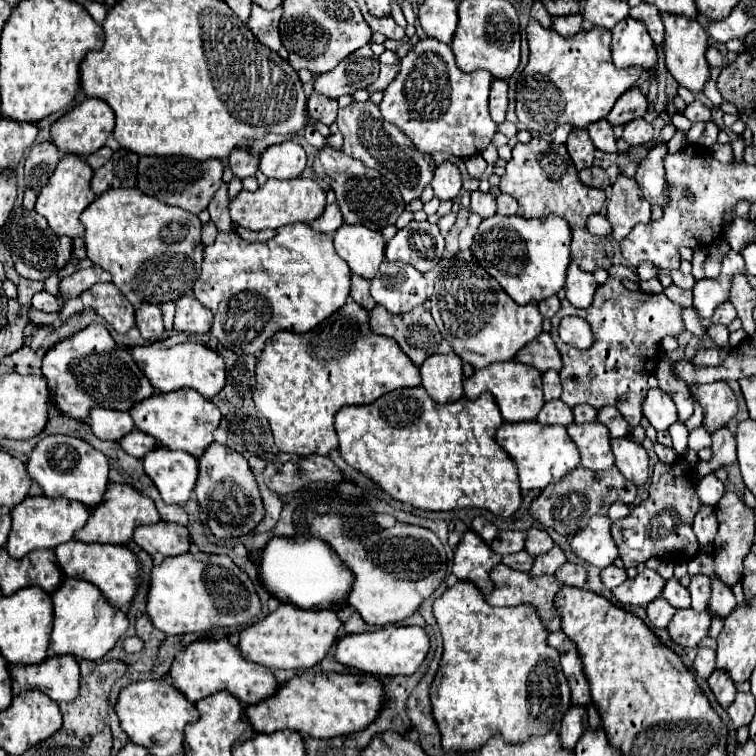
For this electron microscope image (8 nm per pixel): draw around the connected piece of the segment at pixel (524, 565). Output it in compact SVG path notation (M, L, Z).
M520 551L520 553L516 553L516 555L502 557L502 563L504 563L504 565L508 565L508 567L512 567L512 569L516 569L516 571L524 571L524 573L532 567L532 561L534 561L534 557L528 555L528 553L524 553L524 551Z

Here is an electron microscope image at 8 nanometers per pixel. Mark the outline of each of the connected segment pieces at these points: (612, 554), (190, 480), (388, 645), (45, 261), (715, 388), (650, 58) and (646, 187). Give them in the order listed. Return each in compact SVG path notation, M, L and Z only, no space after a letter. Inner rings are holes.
M592 517L592 521L588 523L588 529L582 529L570 541L570 549L582 561L598 569L612 565L618 553L616 553L616 543L612 543L608 517Z
M158 445L142 457L142 465L168 505L184 505L190 499L198 477L198 461L190 453Z
M386 627L368 633L344 635L336 641L336 661L370 675L412 675L424 661L430 649L430 639L422 627Z
M16 207L2 229L2 239L12 253L18 275L24 279L38 279L38 281L46 279L58 273L72 259L72 239L56 237L56 233L48 229L48 223L44 221L44 217L40 217L34 209Z
M714 381L710 385L700 385L700 387L690 387L692 397L698 399L702 411L704 411L704 429L708 433L714 433L716 429L724 427L738 411L736 407L736 397L728 383L724 381Z
M628 17L612 29L612 59L620 69L642 67L644 71L654 69L656 65L656 45L642 21Z
M656 145L652 147L646 157L638 163L636 169L636 183L642 189L646 201L650 203L658 203L660 207L664 207L664 201L668 201L668 185L666 185L666 177L664 177L664 167L662 167L662 159L668 153L668 145Z

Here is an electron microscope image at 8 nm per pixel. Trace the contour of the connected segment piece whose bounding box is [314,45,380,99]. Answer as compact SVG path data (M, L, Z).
M366 45L356 53L348 55L332 73L320 75L314 87L326 97L338 99L342 95L352 95L356 89L366 89L378 79L378 71L380 61Z

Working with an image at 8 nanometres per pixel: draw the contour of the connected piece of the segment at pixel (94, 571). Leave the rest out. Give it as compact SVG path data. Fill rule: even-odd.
M68 541L64 545L58 545L54 549L54 553L56 553L58 565L62 567L66 577L82 577L84 581L94 583L104 593L104 597L108 597L108 601L112 605L124 607L124 605L132 603L132 599L138 591L140 563L138 563L138 557L126 545Z

